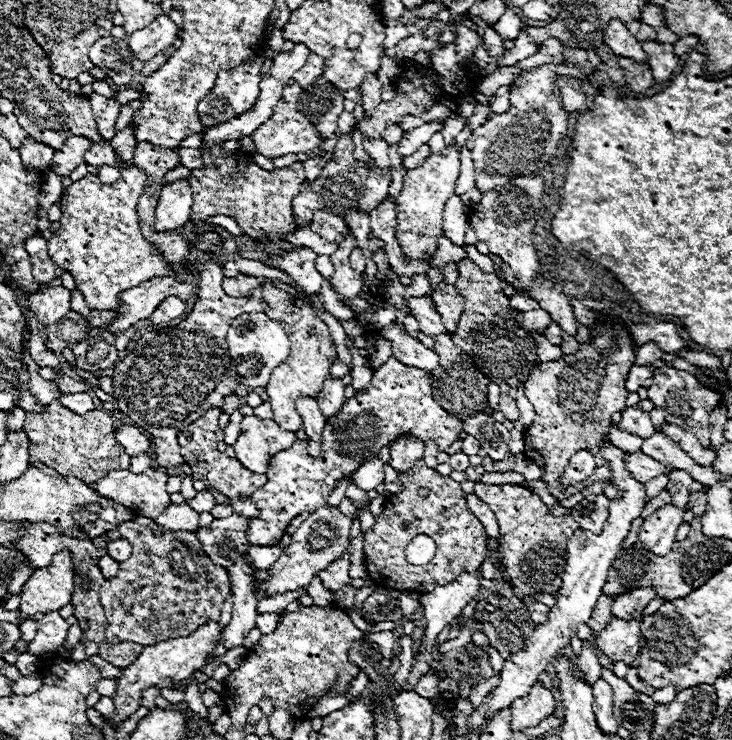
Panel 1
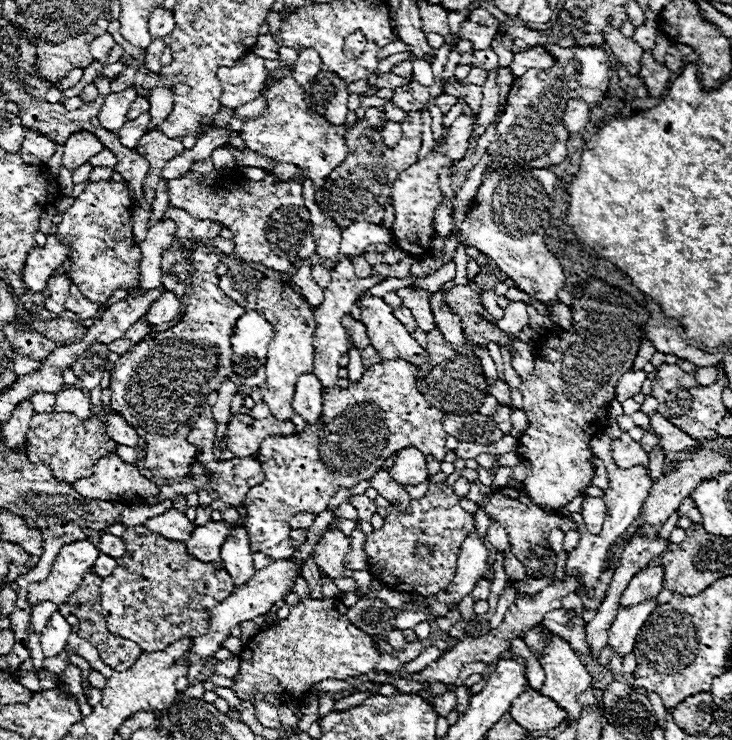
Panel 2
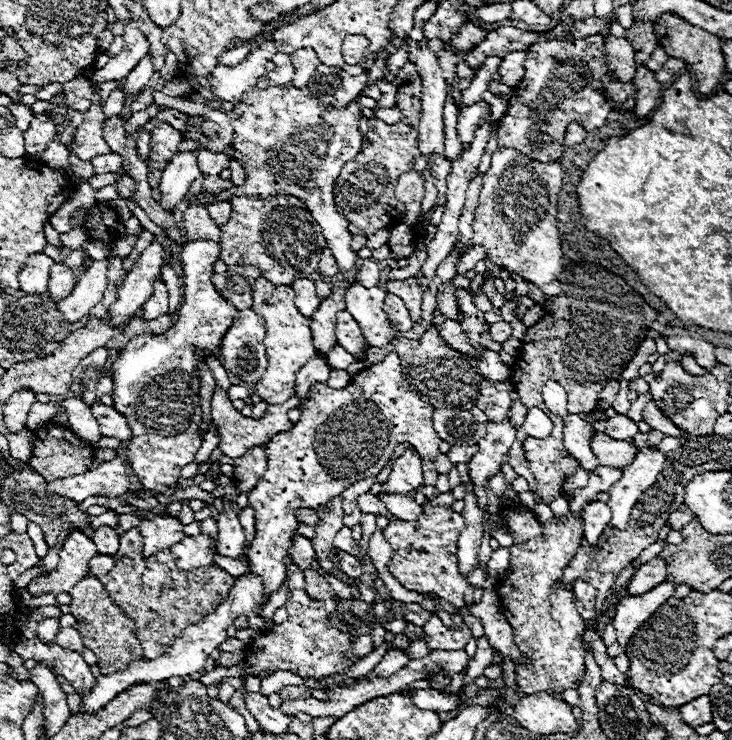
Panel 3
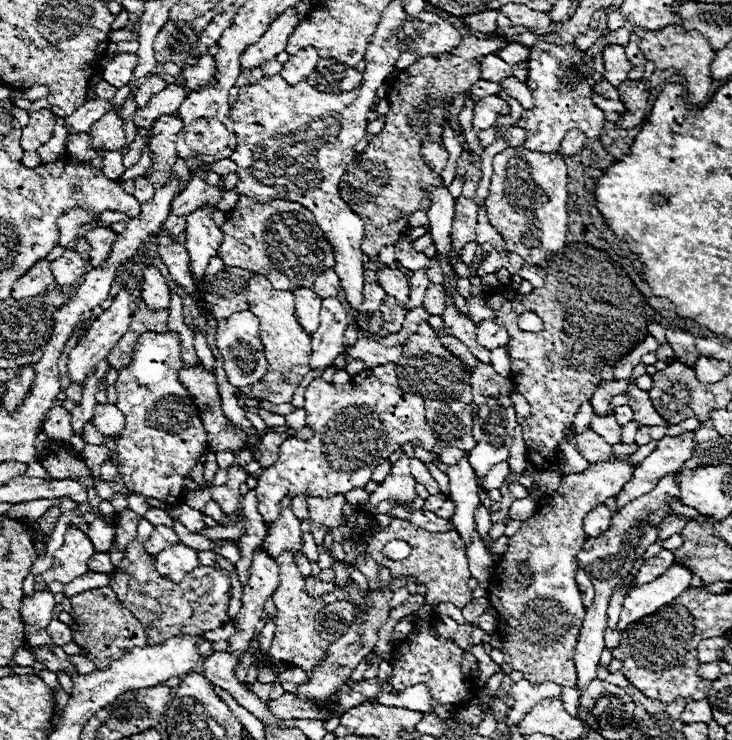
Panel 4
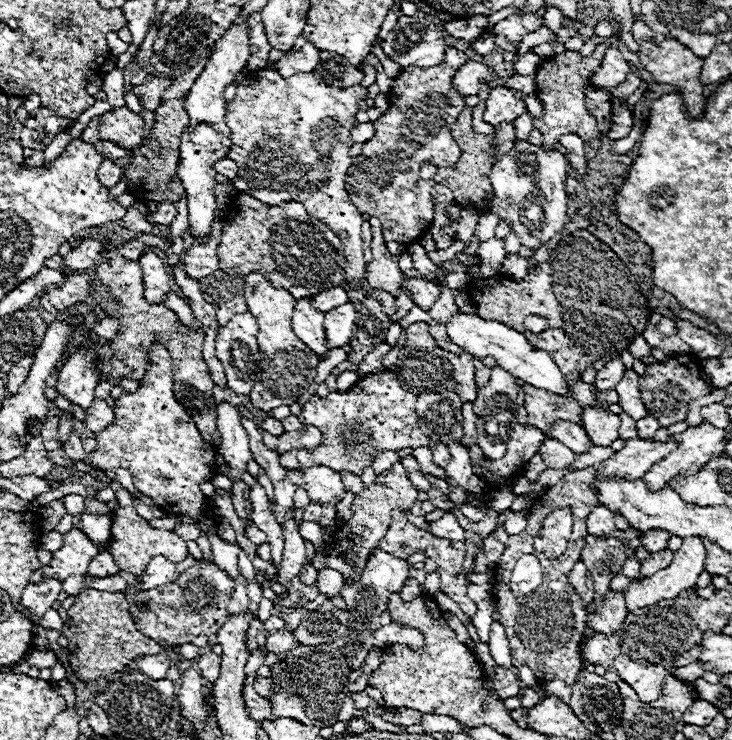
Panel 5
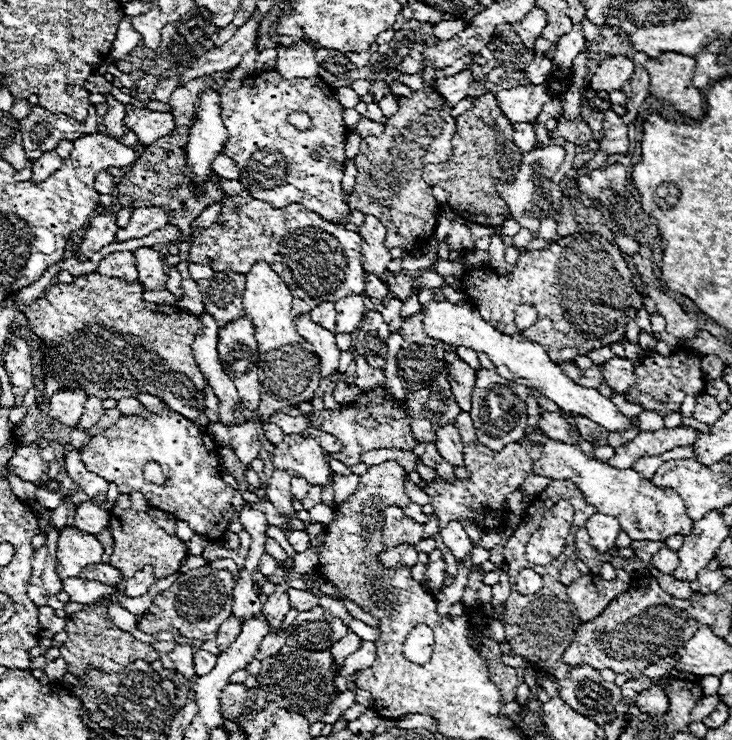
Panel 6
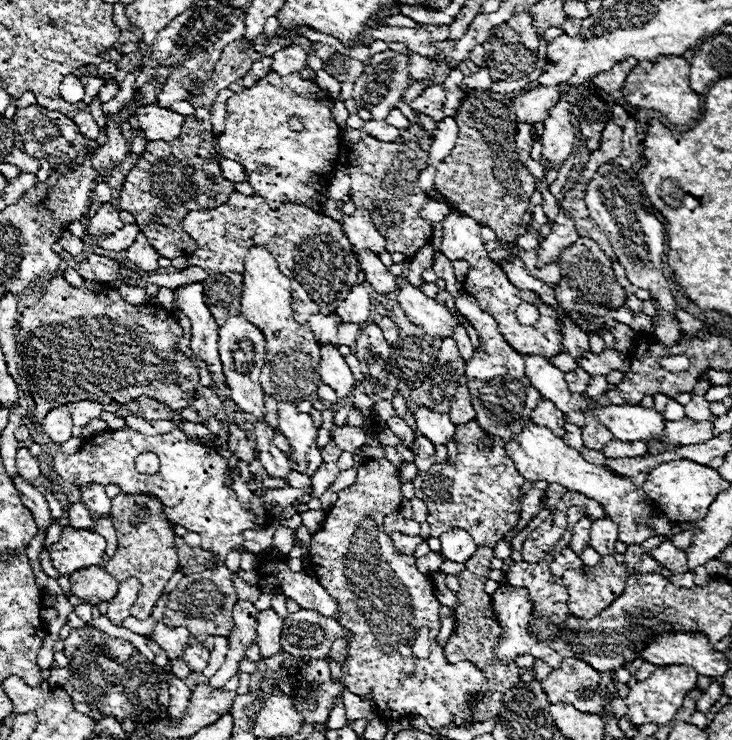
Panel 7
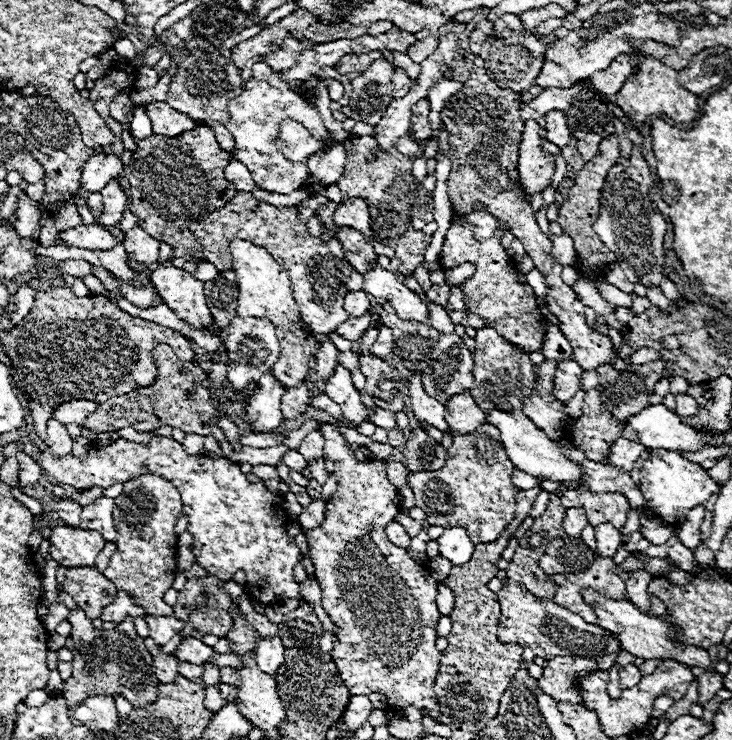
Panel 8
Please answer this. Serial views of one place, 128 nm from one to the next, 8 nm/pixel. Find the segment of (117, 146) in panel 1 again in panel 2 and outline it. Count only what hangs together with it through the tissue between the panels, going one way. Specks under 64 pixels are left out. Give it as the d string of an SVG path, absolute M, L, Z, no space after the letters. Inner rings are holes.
M142 112L138 118L128 120L128 122L118 130L118 136L120 136L122 146L126 146L126 148L136 148L138 140L142 138L142 134L146 134L148 122L150 122L150 114L148 114L148 112Z

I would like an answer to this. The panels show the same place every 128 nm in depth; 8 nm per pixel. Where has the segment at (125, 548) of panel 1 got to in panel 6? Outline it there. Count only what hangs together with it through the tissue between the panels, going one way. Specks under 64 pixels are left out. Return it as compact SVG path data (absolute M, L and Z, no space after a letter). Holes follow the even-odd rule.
M82 502L76 506L74 512L74 528L90 534L102 532L110 522L110 512L98 508L94 502Z

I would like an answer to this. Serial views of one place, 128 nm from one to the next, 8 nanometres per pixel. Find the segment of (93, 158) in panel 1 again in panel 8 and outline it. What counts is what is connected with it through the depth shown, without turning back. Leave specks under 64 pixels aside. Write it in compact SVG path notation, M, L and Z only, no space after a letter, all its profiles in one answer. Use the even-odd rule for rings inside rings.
M92 192L92 194L86 198L86 204L90 206L96 224L100 224L100 216L102 216L102 194L100 194L100 192Z

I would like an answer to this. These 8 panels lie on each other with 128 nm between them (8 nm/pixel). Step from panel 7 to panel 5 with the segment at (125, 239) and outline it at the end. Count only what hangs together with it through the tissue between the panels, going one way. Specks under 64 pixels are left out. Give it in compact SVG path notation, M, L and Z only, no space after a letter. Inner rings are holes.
M162 202L154 212L150 212L148 216L146 216L146 220L150 222L150 224L154 224L154 226L158 226L158 224L172 224L174 222L174 218L176 218L176 206L174 206L174 202Z

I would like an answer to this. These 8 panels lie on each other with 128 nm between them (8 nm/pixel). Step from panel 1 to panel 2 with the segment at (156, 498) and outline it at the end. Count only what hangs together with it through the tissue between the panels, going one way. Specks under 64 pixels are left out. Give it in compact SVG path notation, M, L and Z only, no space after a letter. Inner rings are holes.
M106 454L98 460L98 464L94 466L94 474L88 478L78 478L72 482L72 488L86 498L98 498L98 500L114 500L120 504L138 504L142 498L146 496L158 496L160 486L152 480L148 480L146 476L140 474L140 470L132 464L126 464L118 458L118 454Z

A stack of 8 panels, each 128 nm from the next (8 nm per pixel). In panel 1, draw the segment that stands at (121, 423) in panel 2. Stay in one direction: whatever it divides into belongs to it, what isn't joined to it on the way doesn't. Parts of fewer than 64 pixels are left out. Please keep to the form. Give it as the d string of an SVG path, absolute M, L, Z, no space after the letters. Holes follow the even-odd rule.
M120 424L114 434L116 434L118 444L122 444L130 456L148 452L148 450L152 448L152 442L150 442L150 438L146 436L146 432L138 430L138 428L134 428L134 426Z

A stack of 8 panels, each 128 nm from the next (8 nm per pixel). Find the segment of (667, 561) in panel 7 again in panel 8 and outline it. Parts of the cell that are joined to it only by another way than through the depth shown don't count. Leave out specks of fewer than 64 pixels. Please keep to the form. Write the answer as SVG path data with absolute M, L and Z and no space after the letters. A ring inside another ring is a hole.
M674 544L670 546L670 560L684 572L694 572L696 568L696 560L694 560L694 554L690 548L686 548L684 544Z

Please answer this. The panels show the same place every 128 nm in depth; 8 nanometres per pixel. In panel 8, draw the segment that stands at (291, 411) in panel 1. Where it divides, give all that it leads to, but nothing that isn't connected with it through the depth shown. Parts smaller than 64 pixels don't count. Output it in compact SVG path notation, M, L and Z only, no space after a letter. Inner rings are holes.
M232 238L230 254L232 254L232 264L234 264L234 272L236 272L238 290L240 290L238 308L236 308L238 316L242 316L242 318L262 316L262 318L268 318L276 326L281 350L278 362L272 366L274 376L278 376L278 380L282 380L284 386L294 386L294 384L300 384L302 380L306 380L306 384L310 384L310 366L306 366L306 364L318 352L318 342L316 342L314 334L302 322L298 304L292 298L288 274L284 272L282 266L276 264L274 258L270 258L270 254L264 248L258 248L256 244L250 244L248 240Z

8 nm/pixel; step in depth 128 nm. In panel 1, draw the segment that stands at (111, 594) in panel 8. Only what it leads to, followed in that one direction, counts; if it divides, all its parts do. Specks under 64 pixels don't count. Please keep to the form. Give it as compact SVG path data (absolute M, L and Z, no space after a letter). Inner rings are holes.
M102 556L102 558L98 558L98 568L100 568L100 572L102 572L106 578L118 574L118 562L112 560L110 556Z

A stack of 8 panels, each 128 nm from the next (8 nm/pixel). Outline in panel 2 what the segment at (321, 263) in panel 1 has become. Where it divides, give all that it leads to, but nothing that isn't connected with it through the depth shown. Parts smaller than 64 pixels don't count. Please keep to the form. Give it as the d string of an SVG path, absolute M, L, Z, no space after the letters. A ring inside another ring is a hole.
M314 266L312 268L312 278L314 278L314 282L324 290L328 284L330 284L330 272L324 268L324 266Z

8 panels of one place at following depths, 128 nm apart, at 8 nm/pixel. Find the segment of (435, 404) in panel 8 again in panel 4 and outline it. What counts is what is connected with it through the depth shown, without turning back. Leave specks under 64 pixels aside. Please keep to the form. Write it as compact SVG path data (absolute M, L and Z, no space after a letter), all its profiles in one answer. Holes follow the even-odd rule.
M462 458L458 464L448 466L446 470L450 478L450 500L456 504L454 510L454 524L458 528L458 534L462 536L464 544L470 542L472 532L474 532L474 510L480 504L478 498L478 482L476 482L476 472L470 466L468 458Z

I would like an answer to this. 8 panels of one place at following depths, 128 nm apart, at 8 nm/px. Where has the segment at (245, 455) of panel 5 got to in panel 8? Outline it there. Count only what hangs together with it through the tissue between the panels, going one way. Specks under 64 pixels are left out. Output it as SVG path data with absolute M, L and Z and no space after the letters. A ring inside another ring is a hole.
M166 260L158 262L158 268L152 270L152 282L164 304L174 310L178 318L194 324L196 328L204 328L212 322L212 314L204 300L204 286L192 274Z

